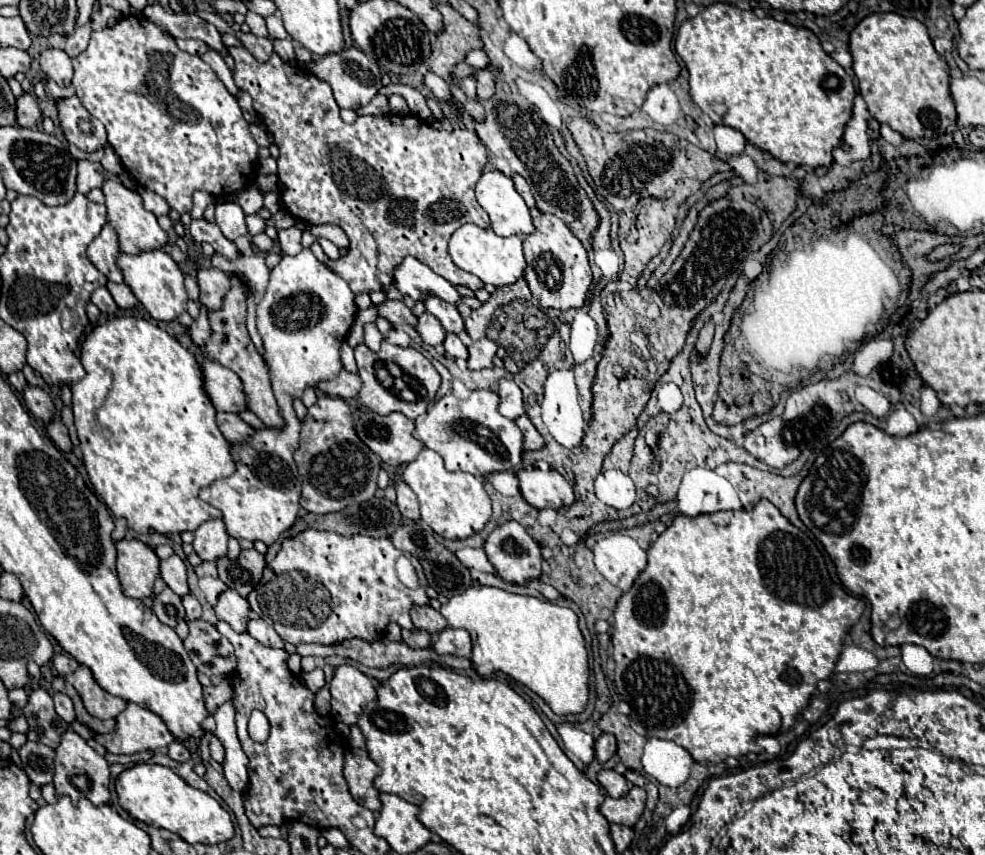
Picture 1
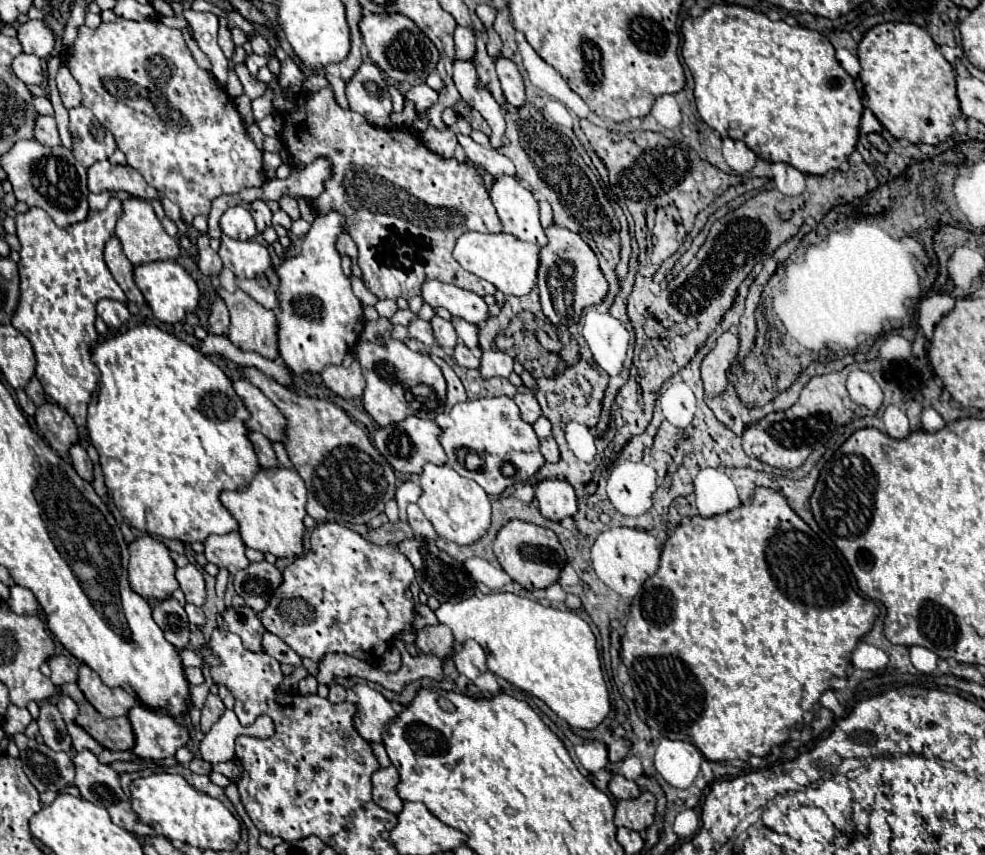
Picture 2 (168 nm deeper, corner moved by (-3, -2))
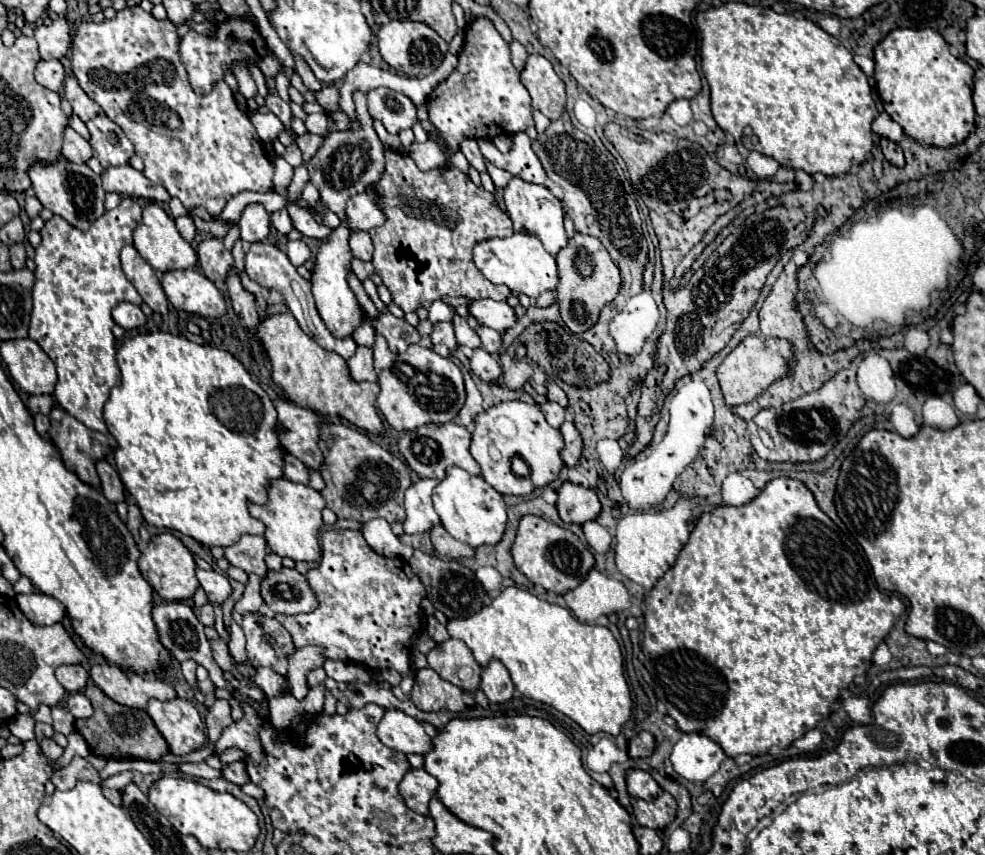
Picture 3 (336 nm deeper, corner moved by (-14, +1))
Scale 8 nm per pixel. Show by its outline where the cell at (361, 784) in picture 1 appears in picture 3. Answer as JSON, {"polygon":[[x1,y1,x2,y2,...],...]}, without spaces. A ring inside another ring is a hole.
{"polygon":[[410,770,400,782,400,792,404,794,406,804,418,814,428,814,428,802,436,794,436,778,426,770]]}

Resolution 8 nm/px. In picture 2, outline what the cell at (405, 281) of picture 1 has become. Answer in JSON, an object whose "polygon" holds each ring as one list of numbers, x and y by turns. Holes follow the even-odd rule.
{"polygon":[[437,279,423,281,421,297,431,307,445,307,451,315,463,317,465,321,469,321,473,325,477,325,489,317,487,305,479,295,465,291,465,289,459,289,455,285,441,283]]}

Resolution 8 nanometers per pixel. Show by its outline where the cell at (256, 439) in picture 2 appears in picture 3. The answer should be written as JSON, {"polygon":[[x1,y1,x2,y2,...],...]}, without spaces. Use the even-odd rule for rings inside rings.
{"polygon":[[286,454,284,456,284,476,290,480,290,482,296,482,296,484,308,484,310,480,310,472,308,468,298,460,294,458,292,454]]}

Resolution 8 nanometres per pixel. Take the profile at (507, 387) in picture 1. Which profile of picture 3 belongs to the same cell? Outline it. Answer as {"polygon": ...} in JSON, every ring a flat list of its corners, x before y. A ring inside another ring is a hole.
{"polygon":[[544,402,542,404,542,412,544,412,544,416,546,416,550,426,554,426,554,428,562,426,562,422,564,422,564,408,560,404,556,404,556,402]]}

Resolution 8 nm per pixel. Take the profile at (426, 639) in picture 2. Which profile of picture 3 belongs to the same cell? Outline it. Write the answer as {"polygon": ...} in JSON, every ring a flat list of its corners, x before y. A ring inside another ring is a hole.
{"polygon":[[450,638,428,652,428,666,438,672,442,680,450,680,464,692,476,692,480,688,482,668,472,658,472,652,464,642]]}

